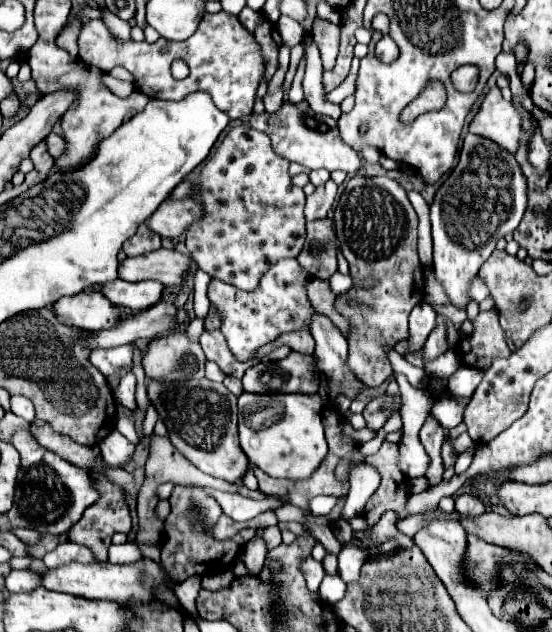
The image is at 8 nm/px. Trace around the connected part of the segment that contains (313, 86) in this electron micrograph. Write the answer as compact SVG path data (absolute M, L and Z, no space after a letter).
M311 40L311 44L305 46L305 56L307 56L307 70L303 78L303 92L305 92L305 100L309 102L309 108L338 120L342 111L339 104L327 100L327 92L323 88L323 66L315 40Z

